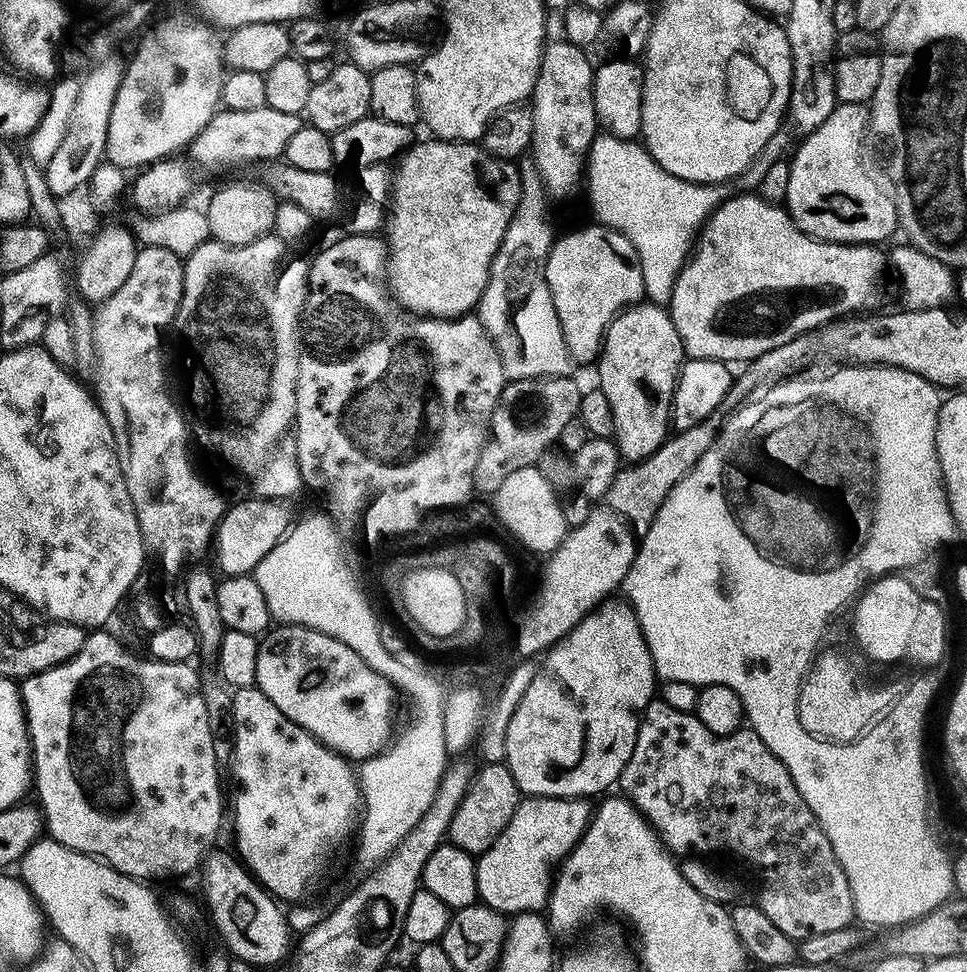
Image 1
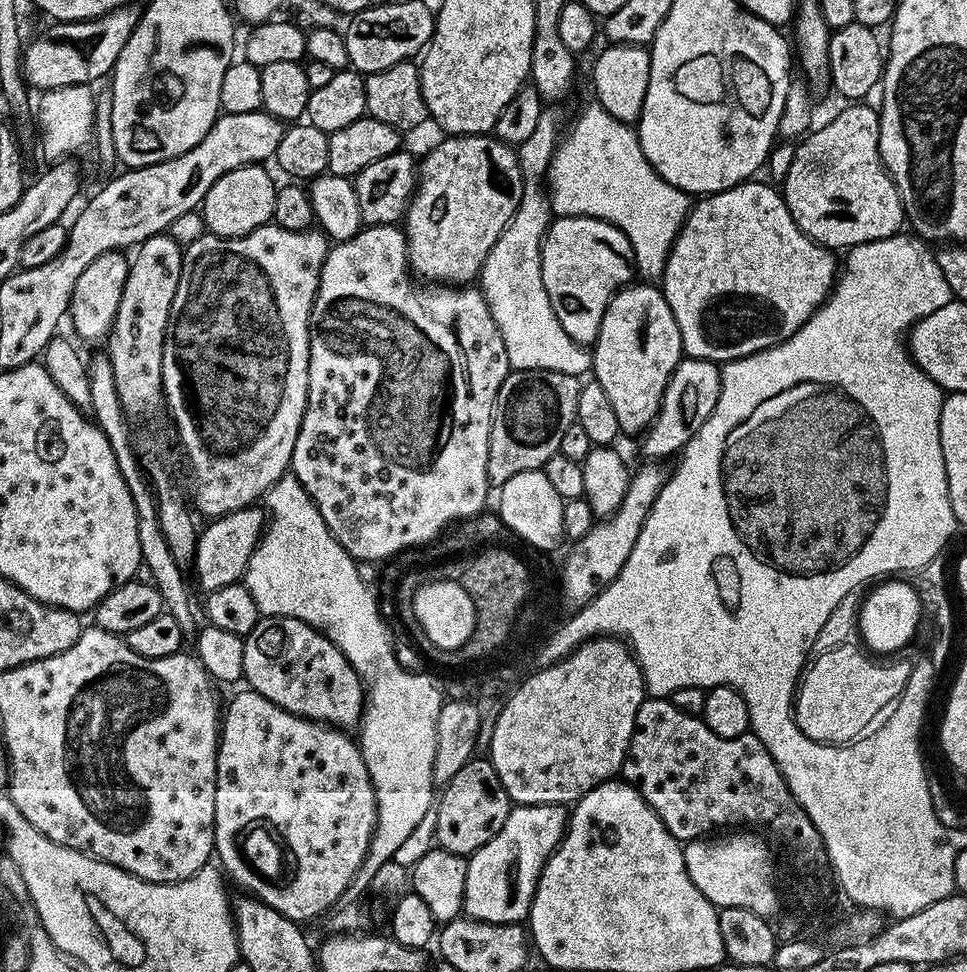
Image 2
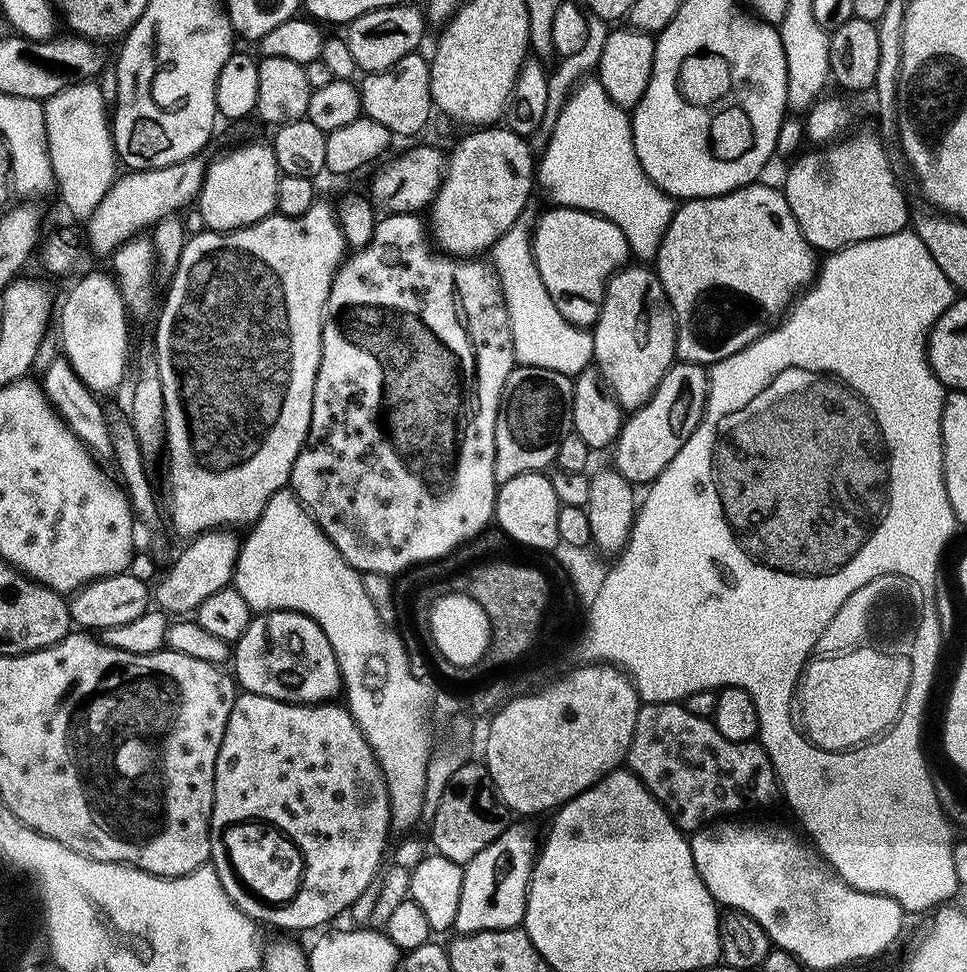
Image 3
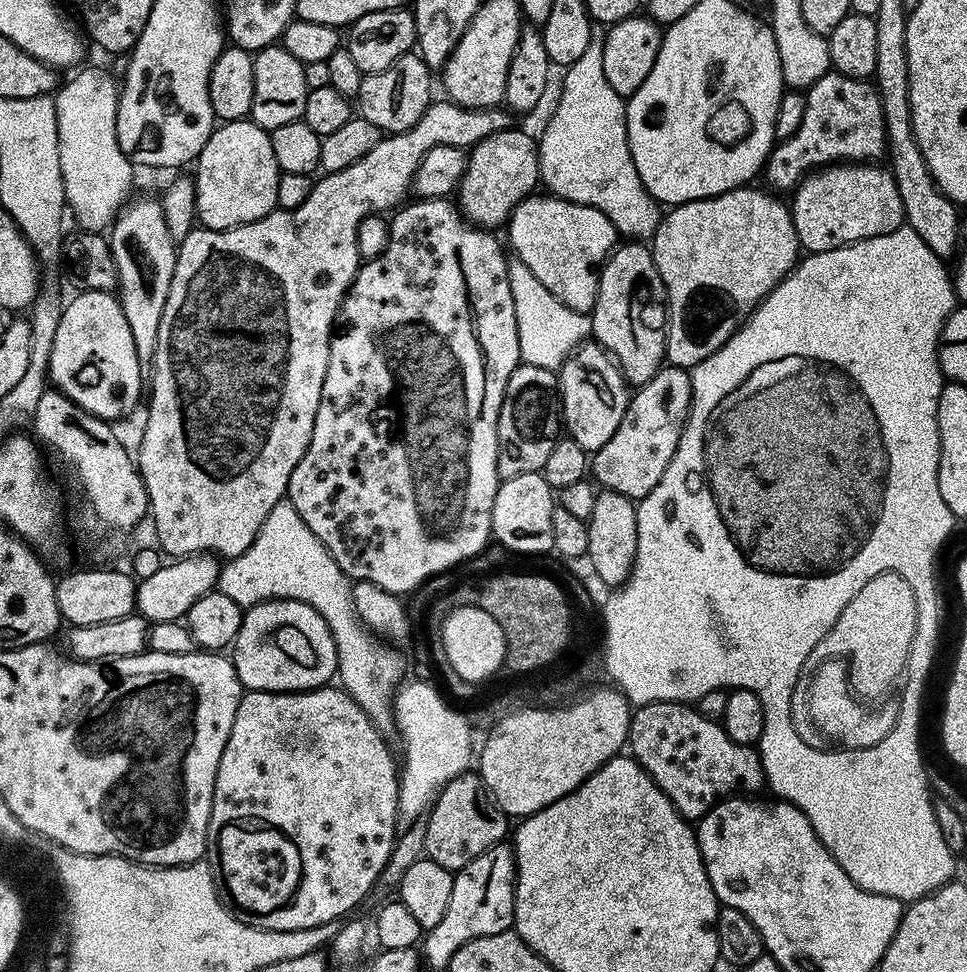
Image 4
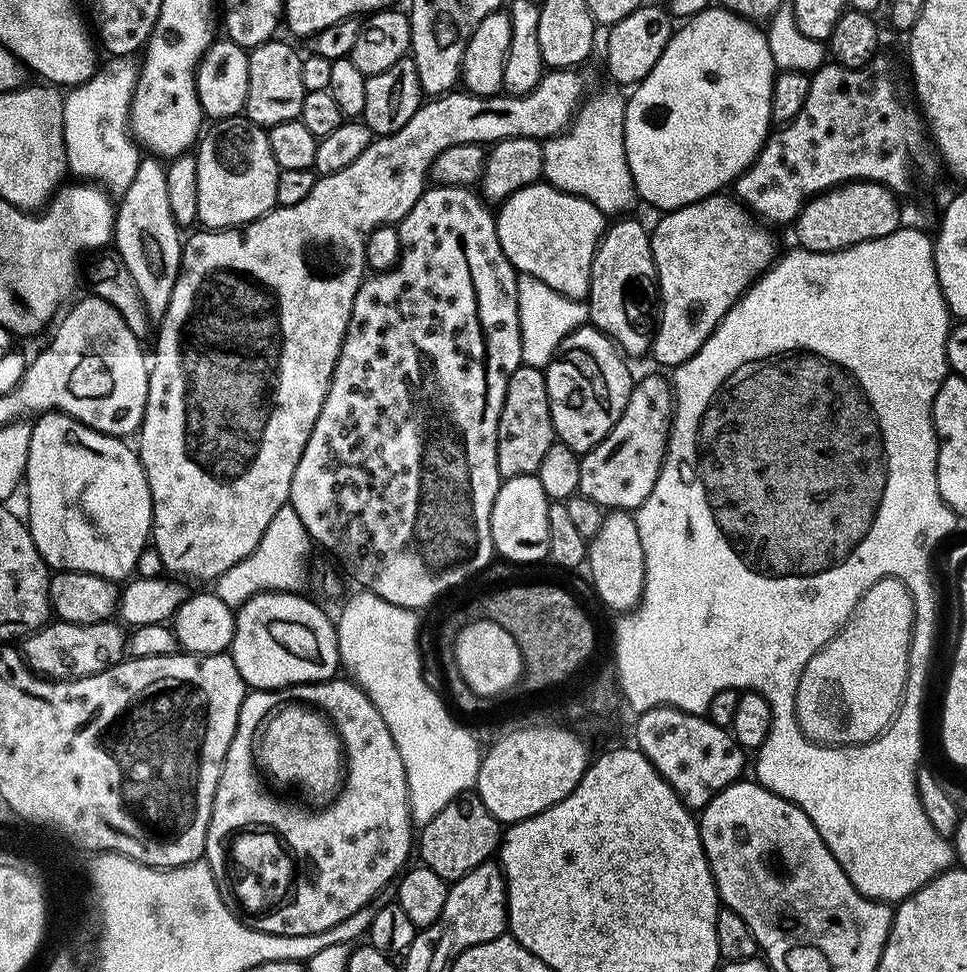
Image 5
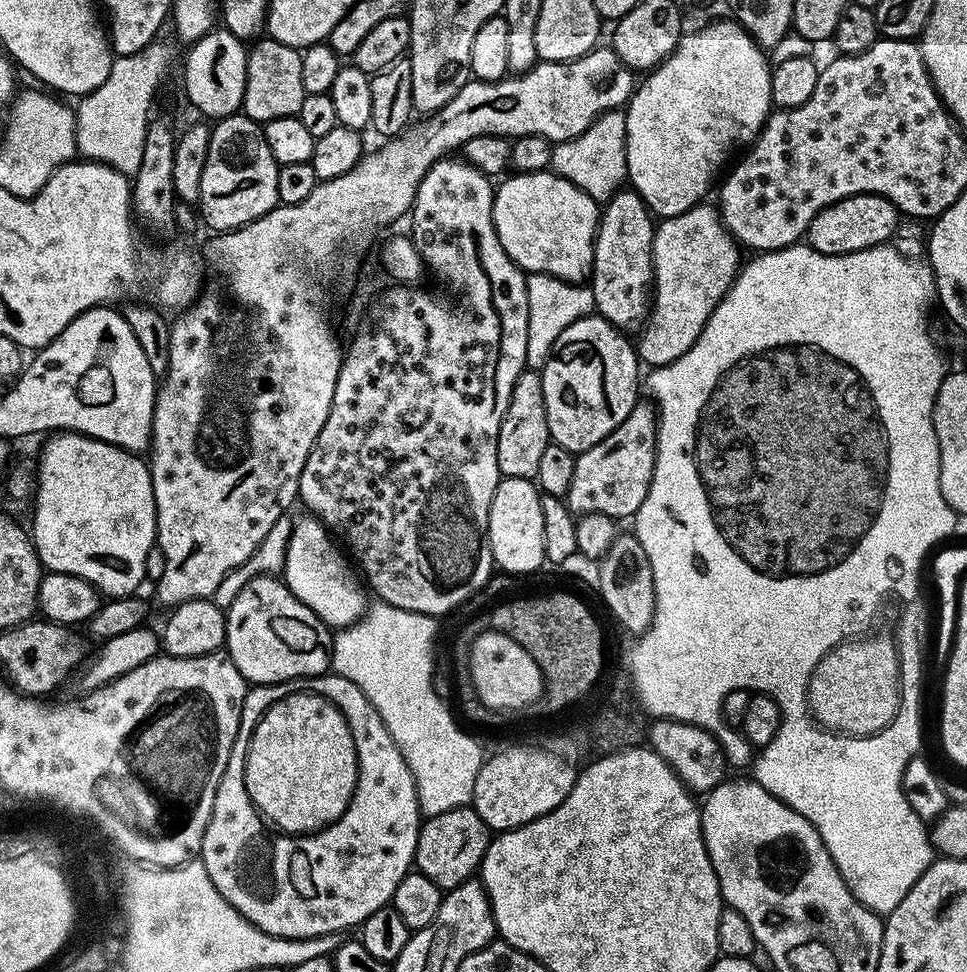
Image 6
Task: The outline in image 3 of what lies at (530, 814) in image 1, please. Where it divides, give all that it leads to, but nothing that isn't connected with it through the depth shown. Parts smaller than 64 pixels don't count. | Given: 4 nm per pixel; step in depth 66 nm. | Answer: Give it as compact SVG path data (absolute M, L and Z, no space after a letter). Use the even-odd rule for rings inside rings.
M509 823L508 828L486 850L474 854L468 864L463 865L462 898L458 898L458 914L454 925L457 933L481 932L482 930L506 930L519 928L524 922L526 898L528 897L528 883L532 877L532 866L538 851L538 840L532 837L532 832L524 824Z

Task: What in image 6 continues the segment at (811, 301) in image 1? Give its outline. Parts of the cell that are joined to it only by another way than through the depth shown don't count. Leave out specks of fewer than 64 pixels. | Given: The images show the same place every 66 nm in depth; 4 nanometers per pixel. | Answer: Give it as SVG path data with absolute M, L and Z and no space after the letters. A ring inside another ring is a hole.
M701 202L677 216L661 219L655 225L652 233L654 299L644 337L638 343L638 356L645 365L669 364L692 348L704 323L723 300L737 275L738 254L739 247L728 235L719 211L713 205L711 208L708 202Z

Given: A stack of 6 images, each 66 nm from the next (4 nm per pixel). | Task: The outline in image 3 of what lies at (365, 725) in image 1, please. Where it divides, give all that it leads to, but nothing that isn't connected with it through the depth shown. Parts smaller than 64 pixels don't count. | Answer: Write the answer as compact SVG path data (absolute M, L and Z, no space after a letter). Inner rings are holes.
M275 610L255 615L235 641L234 679L245 692L284 700L287 704L323 704L341 695L342 681L335 652L315 620L292 611Z

